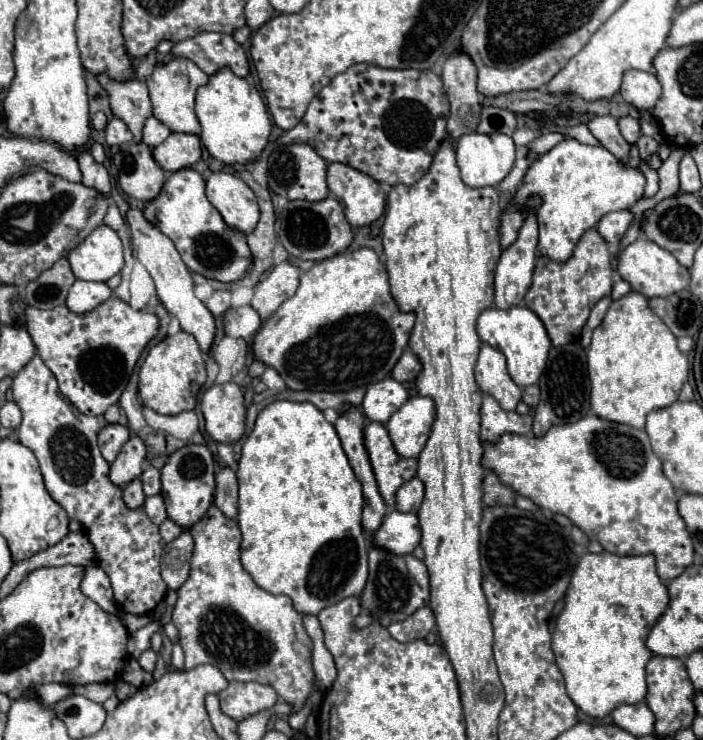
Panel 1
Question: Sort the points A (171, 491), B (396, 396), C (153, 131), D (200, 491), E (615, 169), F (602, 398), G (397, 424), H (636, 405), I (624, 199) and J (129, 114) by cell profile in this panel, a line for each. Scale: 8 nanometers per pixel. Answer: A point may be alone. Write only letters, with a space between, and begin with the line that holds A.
A D
B
C
E I
F H
G
J

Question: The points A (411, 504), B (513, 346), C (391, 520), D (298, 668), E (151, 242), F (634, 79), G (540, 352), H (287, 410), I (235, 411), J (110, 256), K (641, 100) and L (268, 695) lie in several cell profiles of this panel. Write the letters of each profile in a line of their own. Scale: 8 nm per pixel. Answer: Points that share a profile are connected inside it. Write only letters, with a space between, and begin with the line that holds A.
A
B G
C
D
E
F K
H
I
J
L

